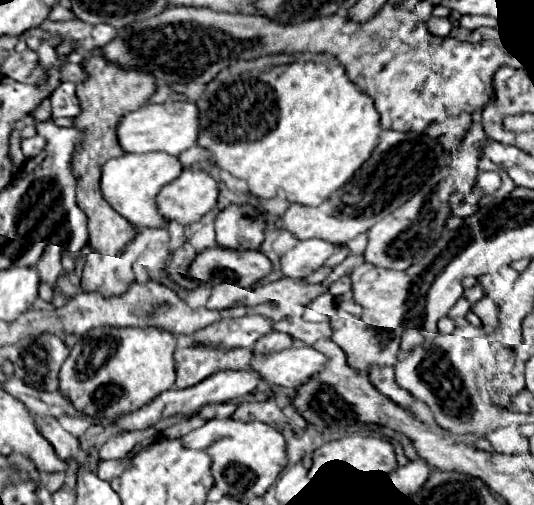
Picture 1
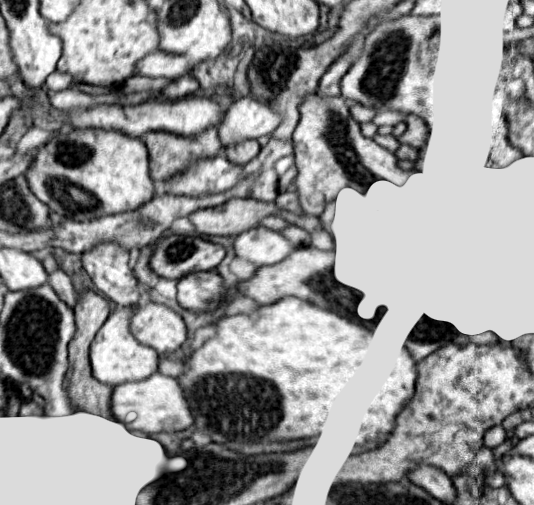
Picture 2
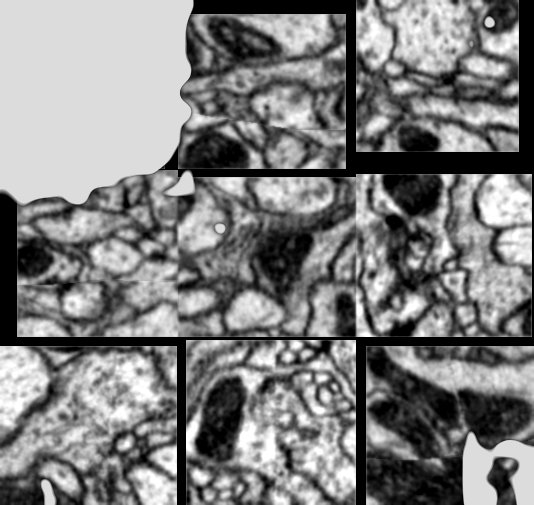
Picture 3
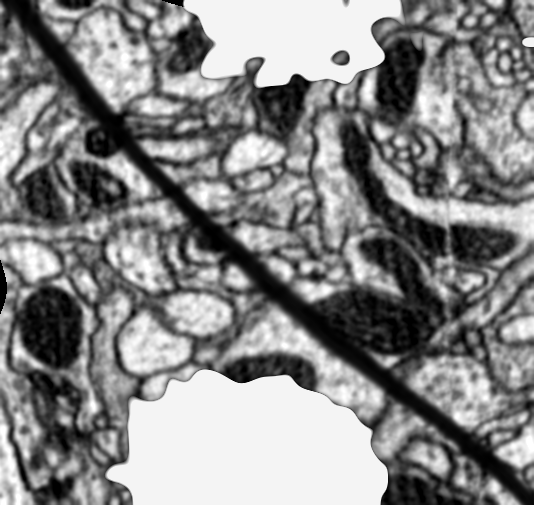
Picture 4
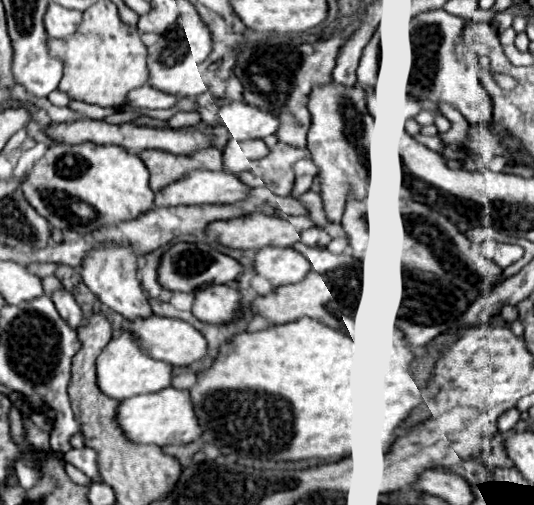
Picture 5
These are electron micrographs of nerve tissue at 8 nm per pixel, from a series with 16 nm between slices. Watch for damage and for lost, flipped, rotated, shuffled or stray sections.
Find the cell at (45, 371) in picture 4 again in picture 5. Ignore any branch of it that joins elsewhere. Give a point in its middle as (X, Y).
(35, 352)

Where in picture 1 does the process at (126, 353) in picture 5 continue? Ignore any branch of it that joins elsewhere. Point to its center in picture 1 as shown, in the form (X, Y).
(131, 181)

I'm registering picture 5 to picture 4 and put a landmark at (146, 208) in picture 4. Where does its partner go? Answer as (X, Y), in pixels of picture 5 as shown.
(122, 230)

